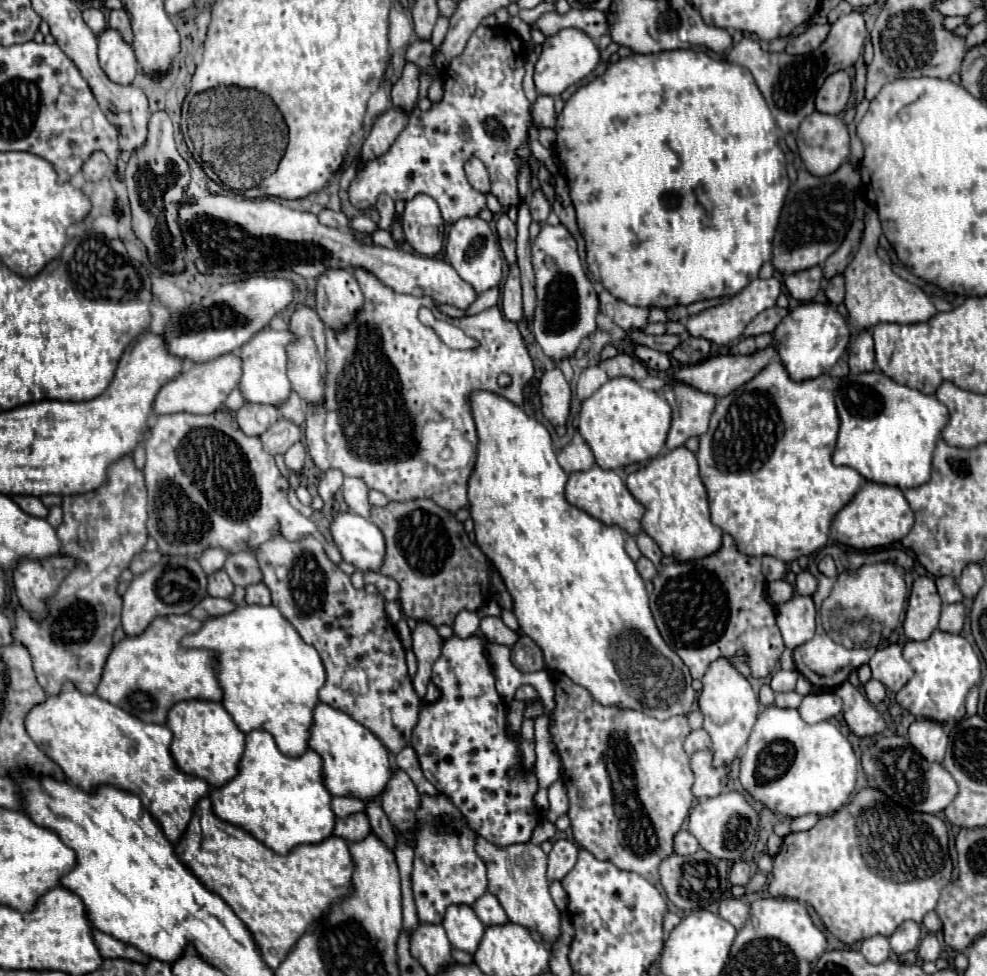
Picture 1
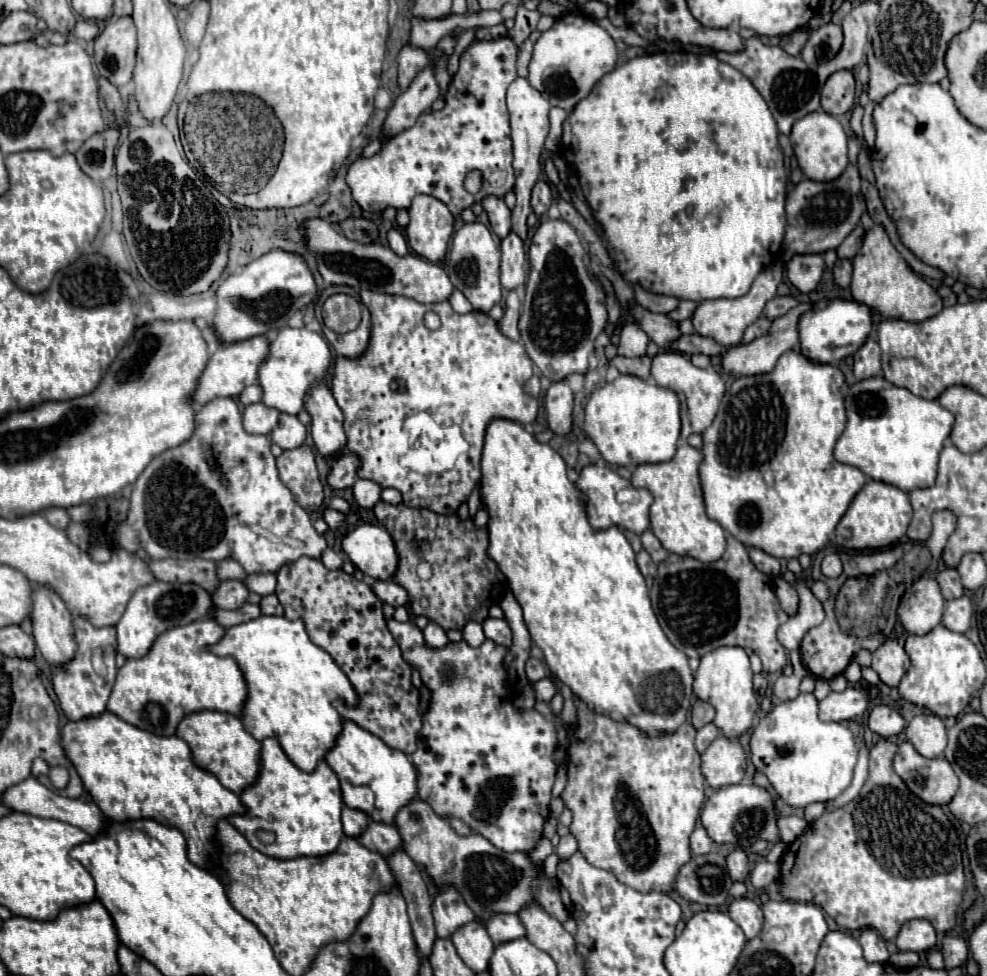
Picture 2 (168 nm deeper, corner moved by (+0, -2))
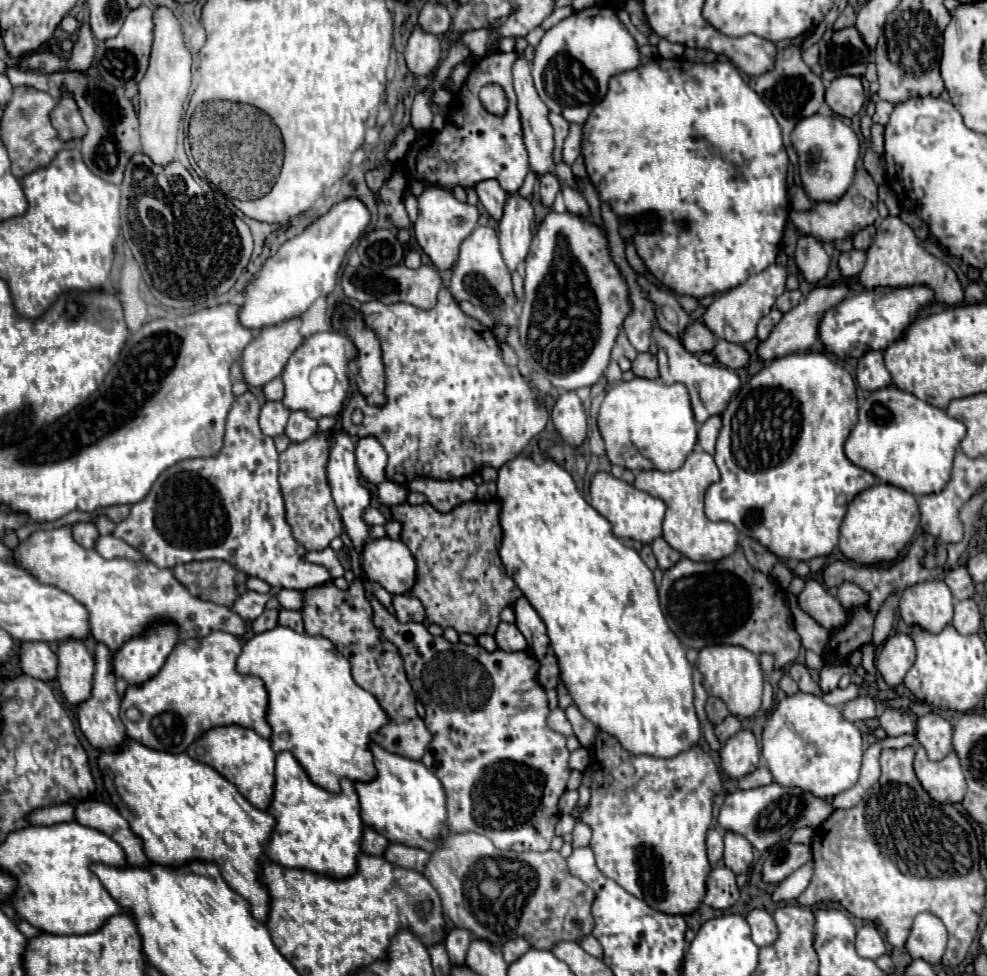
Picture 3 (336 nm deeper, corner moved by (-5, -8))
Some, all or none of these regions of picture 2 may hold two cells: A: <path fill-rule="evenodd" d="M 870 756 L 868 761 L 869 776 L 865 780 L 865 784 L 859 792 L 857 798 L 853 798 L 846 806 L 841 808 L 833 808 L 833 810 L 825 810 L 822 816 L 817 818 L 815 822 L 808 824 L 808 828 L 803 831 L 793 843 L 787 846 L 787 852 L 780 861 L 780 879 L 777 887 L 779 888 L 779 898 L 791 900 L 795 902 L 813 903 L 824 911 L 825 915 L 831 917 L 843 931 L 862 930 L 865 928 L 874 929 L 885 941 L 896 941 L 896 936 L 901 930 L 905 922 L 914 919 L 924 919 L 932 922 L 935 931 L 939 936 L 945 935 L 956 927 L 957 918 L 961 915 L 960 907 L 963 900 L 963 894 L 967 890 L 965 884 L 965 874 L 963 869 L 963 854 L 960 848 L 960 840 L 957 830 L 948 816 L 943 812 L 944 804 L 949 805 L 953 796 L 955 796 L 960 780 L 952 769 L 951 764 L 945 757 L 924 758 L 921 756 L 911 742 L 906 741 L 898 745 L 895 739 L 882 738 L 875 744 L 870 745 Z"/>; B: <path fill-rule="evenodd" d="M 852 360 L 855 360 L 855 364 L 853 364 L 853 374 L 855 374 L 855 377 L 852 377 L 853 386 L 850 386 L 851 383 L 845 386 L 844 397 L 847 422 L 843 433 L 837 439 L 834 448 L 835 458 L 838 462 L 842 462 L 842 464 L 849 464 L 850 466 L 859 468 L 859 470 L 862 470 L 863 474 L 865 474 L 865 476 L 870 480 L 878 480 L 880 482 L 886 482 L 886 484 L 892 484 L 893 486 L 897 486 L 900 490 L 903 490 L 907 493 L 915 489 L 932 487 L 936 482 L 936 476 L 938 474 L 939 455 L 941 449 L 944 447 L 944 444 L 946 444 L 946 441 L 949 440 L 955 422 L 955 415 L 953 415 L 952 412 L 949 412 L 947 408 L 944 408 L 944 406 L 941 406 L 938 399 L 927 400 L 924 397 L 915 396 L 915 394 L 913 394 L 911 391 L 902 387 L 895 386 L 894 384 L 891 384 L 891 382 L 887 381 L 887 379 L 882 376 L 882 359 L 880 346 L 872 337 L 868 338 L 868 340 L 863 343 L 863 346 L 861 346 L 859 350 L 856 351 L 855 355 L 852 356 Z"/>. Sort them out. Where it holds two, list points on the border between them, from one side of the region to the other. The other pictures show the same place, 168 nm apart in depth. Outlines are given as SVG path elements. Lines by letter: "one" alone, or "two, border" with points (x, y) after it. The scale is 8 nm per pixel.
A: two, border (898, 745), (892, 764), (894, 771), (913, 793), (928, 803), (940, 806)
B: two, border (881, 375), (867, 378), (853, 380)

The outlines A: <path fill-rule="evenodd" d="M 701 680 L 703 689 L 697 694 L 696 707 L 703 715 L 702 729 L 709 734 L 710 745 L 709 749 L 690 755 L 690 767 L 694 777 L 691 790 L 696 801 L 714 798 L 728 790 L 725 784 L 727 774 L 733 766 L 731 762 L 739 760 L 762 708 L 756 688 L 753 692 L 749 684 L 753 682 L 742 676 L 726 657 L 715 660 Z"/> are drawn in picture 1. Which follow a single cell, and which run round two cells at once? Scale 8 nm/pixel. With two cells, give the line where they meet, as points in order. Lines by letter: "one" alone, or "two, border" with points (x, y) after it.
A: two, border (709, 748), (712, 764), (715, 767), (723, 764), (730, 766)

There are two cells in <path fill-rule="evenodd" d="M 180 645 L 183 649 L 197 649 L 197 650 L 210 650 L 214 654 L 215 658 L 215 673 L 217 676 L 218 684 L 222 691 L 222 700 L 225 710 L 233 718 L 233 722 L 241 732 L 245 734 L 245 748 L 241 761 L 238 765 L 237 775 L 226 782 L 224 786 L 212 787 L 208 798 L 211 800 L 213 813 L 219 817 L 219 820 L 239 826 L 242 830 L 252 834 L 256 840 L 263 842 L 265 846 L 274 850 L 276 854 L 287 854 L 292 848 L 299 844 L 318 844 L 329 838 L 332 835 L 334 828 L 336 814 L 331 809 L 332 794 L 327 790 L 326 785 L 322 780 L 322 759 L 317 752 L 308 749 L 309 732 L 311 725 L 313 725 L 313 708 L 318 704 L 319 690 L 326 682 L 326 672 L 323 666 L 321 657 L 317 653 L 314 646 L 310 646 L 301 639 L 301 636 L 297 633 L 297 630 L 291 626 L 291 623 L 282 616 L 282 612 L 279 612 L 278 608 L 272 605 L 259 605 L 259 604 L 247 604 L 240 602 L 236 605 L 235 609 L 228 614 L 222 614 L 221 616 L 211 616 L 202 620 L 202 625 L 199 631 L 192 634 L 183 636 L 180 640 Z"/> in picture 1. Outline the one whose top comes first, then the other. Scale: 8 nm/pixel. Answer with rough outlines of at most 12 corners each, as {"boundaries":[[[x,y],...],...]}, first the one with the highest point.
{"boundaries":[[[240,602],[183,649],[210,650],[241,732],[308,749],[326,682],[278,608]],[[245,734],[219,820],[276,854],[329,838],[321,756]]]}

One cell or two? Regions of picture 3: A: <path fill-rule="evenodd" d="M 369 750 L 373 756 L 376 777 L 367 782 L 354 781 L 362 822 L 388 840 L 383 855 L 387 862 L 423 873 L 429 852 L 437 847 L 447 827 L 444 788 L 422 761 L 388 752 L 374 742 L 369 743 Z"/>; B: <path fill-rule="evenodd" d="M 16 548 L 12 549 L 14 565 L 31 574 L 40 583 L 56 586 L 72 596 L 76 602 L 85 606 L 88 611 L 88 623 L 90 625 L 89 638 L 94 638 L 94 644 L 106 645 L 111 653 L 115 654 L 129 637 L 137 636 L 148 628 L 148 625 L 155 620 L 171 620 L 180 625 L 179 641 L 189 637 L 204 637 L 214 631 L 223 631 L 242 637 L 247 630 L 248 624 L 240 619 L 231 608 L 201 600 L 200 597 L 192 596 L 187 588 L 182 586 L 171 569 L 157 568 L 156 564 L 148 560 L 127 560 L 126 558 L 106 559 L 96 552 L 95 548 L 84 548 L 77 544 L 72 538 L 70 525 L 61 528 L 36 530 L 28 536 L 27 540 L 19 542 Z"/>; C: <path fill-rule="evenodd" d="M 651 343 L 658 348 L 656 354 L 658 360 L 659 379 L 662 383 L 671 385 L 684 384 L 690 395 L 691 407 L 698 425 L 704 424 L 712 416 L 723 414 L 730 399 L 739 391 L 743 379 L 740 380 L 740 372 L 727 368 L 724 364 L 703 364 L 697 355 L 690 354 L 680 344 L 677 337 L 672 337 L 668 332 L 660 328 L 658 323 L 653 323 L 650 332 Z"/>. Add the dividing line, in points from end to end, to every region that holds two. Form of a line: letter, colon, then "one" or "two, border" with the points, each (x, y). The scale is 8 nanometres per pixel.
A: two, border (389, 843), (397, 841), (421, 847), (428, 853)
B: one
C: one

